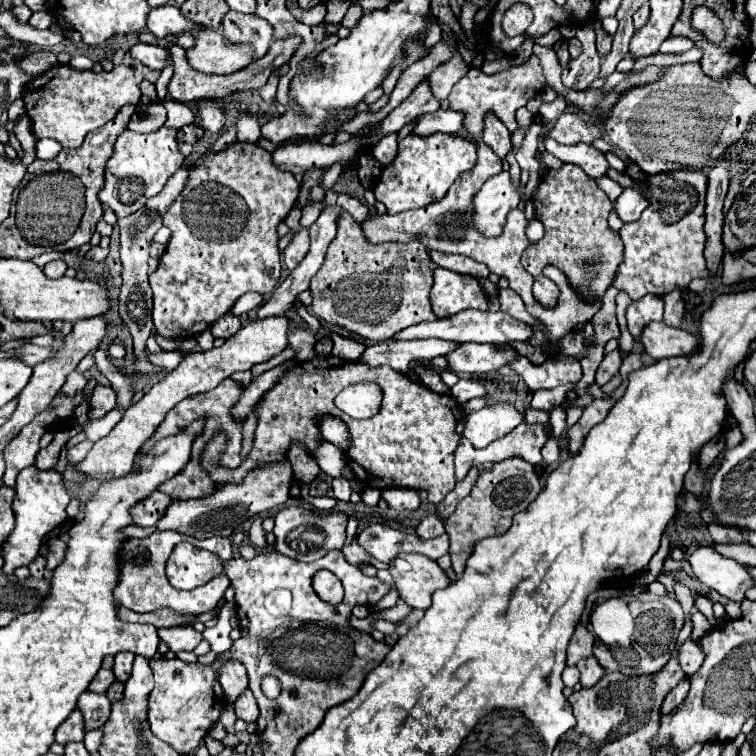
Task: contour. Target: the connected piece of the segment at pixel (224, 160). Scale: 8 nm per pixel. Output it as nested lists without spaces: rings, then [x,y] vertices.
[[[236,143],[230,145],[224,153],[216,153],[216,157],[208,157],[208,165],[196,165],[196,169],[192,169],[192,181],[188,181],[188,189],[184,189],[184,193],[180,193],[180,197],[176,197],[172,209],[168,209],[168,213],[164,215],[164,225],[172,231],[170,243],[166,247],[166,253],[160,259],[158,269],[150,275],[150,287],[154,293],[154,309],[152,309],[152,317],[154,317],[154,327],[162,337],[172,337],[172,339],[186,339],[186,337],[194,337],[202,331],[206,331],[216,319],[220,319],[222,315],[226,315],[232,305],[236,303],[238,297],[242,297],[244,293],[260,293],[260,295],[268,295],[274,291],[278,279],[280,279],[280,255],[278,255],[278,225],[280,221],[286,219],[286,215],[290,213],[290,209],[294,207],[296,199],[298,199],[298,191],[300,185],[294,179],[292,173],[288,171],[280,171],[274,163],[268,151],[264,151],[262,147],[254,145],[254,143]]]

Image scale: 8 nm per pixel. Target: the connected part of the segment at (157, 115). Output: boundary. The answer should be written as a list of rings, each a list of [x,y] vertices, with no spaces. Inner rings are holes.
[[[152,103],[144,107],[146,111],[146,119],[138,119],[136,115],[130,119],[128,129],[136,131],[136,133],[152,133],[158,131],[164,123],[166,123],[166,107],[162,103]]]

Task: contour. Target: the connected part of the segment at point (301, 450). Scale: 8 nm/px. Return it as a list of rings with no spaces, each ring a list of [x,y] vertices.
[[[294,445],[290,451],[288,451],[288,461],[292,465],[292,471],[294,471],[294,477],[306,485],[314,485],[320,477],[320,467],[316,463],[314,457],[308,455],[306,447],[304,445]]]

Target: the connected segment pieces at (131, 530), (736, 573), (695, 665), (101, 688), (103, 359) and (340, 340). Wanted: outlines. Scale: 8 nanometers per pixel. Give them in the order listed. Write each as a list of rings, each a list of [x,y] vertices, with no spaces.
[[[130,526],[126,529],[123,529],[124,533],[128,535],[128,537],[143,539],[150,536],[152,533],[156,531],[156,526],[141,528],[138,526]]]
[[[710,545],[698,547],[690,555],[690,565],[698,581],[732,601],[742,601],[744,593],[754,587],[754,579],[750,577],[746,565],[720,555]]]
[[[684,641],[680,647],[678,647],[678,663],[682,667],[684,673],[688,673],[688,677],[692,677],[696,673],[696,669],[700,669],[704,661],[704,653],[702,649],[698,647],[698,643],[694,641]]]
[[[100,669],[88,689],[94,691],[94,693],[106,693],[112,683],[114,683],[114,673],[112,671],[106,671],[106,669]]]
[[[100,349],[94,353],[96,357],[96,367],[110,379],[114,391],[116,391],[116,407],[120,411],[126,411],[130,405],[132,405],[132,397],[134,397],[134,389],[130,385],[130,381],[112,365],[112,361],[108,361],[108,355],[106,353],[100,353]]]
[[[332,335],[332,341],[334,341],[332,355],[340,357],[344,361],[358,361],[360,355],[366,349],[364,343],[358,343],[354,339],[346,339],[346,337],[340,337],[340,335]]]

